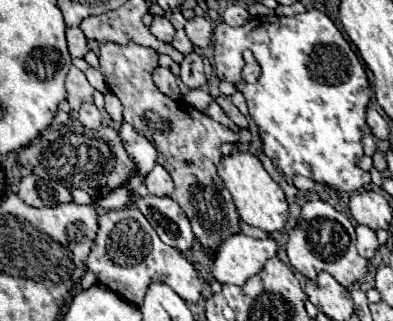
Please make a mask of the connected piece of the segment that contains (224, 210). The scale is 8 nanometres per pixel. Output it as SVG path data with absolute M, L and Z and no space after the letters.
M102 43L100 45L100 73L104 75L104 81L108 85L108 89L122 101L124 107L124 121L130 123L132 127L136 127L138 131L144 133L144 137L154 143L156 151L158 151L158 163L170 173L176 191L172 195L172 199L182 207L182 211L188 215L190 223L192 223L192 231L196 235L196 239L200 241L202 249L206 253L216 253L220 243L228 237L228 235L236 235L240 233L240 215L238 209L232 201L230 191L226 189L224 181L218 177L216 173L216 165L218 165L218 133L214 129L214 121L196 111L192 105L184 103L184 101L172 101L166 95L162 95L158 91L158 87L152 81L152 71L158 67L158 53L152 47L142 47L138 43L126 43L126 45L118 45L118 43Z

